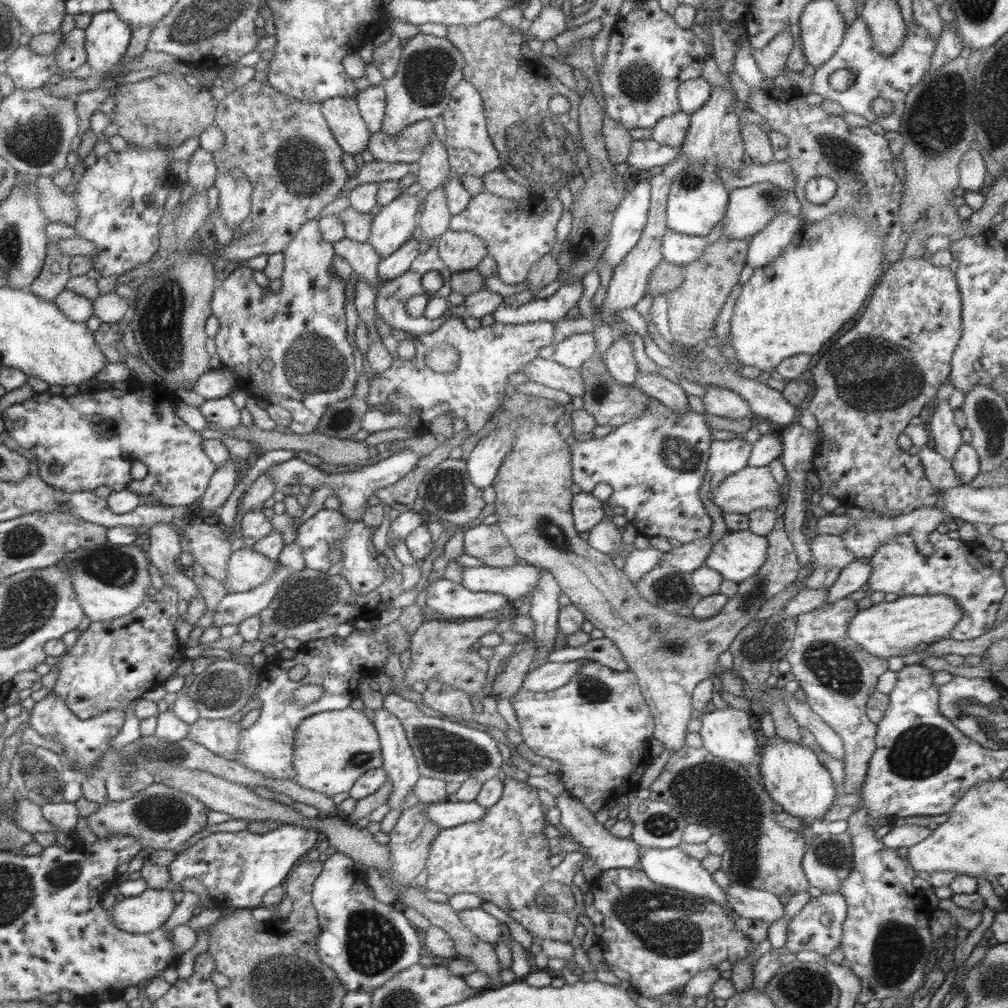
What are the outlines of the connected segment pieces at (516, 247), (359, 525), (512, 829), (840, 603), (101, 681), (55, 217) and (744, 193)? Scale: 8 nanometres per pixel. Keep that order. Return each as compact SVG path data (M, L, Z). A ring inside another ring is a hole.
M484 190L472 195L466 207L456 215L450 215L449 230L467 231L481 238L486 244L486 254L497 264L497 276L507 286L525 281L533 263L550 252L555 244L555 224L561 214L561 202L542 200L530 196L522 200L507 200Z
M323 508L295 529L297 536L293 542L301 549L301 556L307 568L325 572L330 566L327 562L329 549L337 549L343 561L339 575L351 585L354 593L365 594L375 590L383 582L383 567L377 564L378 554L373 550L374 546L371 543L374 530L367 528L363 521L350 521L339 511Z
M506 775L502 784L502 796L499 801L485 810L481 819L439 830L429 847L425 863L425 869L428 872L425 887L427 891L440 892L447 895L448 898L460 893L475 894L484 902L491 903L507 913L513 920L521 924L532 938L536 940L550 938L551 940L569 943L574 935L574 928L578 925L577 916L583 915L585 911L583 894L572 882L573 876L581 868L582 853L579 853L579 851L567 852L557 866L549 865L547 861L550 856L548 839L542 832L544 825L547 823L545 808L537 798L536 789L526 784L526 782L517 782L517 780L513 780ZM549 881L555 881L569 887L575 899L575 906L571 910L555 913L551 908L542 909L535 906L537 891Z
M843 597L830 603L823 603L815 610L798 614L795 617L796 631L791 648L783 656L790 664L790 672L794 680L805 693L808 707L841 737L844 756L843 791L841 791L843 796L857 793L865 782L868 763L876 748L874 743L876 724L869 721L865 715L865 701L876 687L878 676L888 669L885 659L869 654L847 636L847 625L856 612L857 601Z
M163 585L153 595L145 595L143 602L133 612L113 620L90 622L88 627L76 638L69 653L63 655L58 665L58 677L52 692L61 697L69 710L81 720L93 718L95 714L108 710L124 710L129 701L139 698L143 692L161 686L178 666L185 660L185 648L175 636L173 624L177 619L179 598L174 588Z
M35 176L34 178L38 186L39 206L48 222L69 226L75 224L77 207L72 195L58 189L49 176Z
M757 182L746 187L730 189L726 211L722 216L721 234L725 238L748 239L759 232L777 213L786 212L797 217L801 216L800 210L801 205L793 190L785 190L771 183Z

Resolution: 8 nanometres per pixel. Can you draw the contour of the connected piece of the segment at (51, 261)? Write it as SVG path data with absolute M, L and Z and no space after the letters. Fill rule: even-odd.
M55 243L46 244L46 255L39 275L33 280L29 290L41 300L53 301L63 291L69 281L69 263L72 256L65 254Z

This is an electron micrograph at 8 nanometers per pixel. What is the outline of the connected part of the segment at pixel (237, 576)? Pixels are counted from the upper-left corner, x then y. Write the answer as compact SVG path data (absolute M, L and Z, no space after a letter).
M241 547L227 559L226 582L221 585L227 593L247 592L266 582L277 564L278 560L267 560L263 554Z

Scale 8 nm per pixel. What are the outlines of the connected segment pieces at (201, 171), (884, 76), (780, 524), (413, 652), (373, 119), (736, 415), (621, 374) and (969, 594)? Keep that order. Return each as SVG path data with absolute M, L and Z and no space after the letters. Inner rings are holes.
M197 147L188 158L186 175L187 181L185 183L193 186L192 195L206 192L218 175L212 154L204 148Z
M855 17L845 29L841 44L837 50L813 72L812 92L823 99L828 98L840 104L844 112L860 116L866 123L878 124L885 131L898 132L901 115L903 114L903 99L907 91L921 80L931 64L931 57L936 45L932 36L915 21L908 22L905 27L902 43L890 54L882 55L874 47L874 38L867 23L860 17ZM855 69L858 74L855 82L845 90L835 90L829 84L829 77L837 70ZM874 98L882 98L893 103L893 112L885 118L875 118L869 110L869 104Z
M518 392L513 393L511 397L504 397L504 400L501 400L501 405L493 411L493 415L491 415L491 420L495 421L495 428L492 430L505 430L505 428L509 428L509 426L515 426L516 435L513 441L513 446L510 448L510 452L505 455L504 460L500 464L500 467L497 469L494 482L491 484L491 488L495 492L495 499L494 499L494 513L497 515L496 524L499 527L499 530L507 537L509 544L512 546L513 551L517 558L523 559L529 565L533 565L535 567L539 567L541 569L548 570L552 575L553 578L557 581L559 585L560 592L566 594L570 600L570 603L580 610L583 613L584 620L588 620L592 624L592 628L594 629L596 634L605 636L612 640L617 647L617 650L621 653L623 660L626 662L627 668L631 671L637 679L639 690L643 695L645 704L649 707L649 712L653 715L654 718L654 727L652 730L652 738L657 739L662 742L663 748L667 750L671 750L670 754L675 754L675 751L681 750L683 746L685 746L685 726L687 726L687 722L691 720L695 715L695 710L692 705L692 690L695 688L695 685L704 678L709 678L711 674L715 674L718 668L718 658L720 654L728 650L728 646L733 642L734 636L743 628L750 620L752 620L757 614L757 611L769 600L773 598L777 593L783 592L791 583L797 578L797 572L799 572L799 567L797 564L797 556L795 556L795 550L793 550L792 542L788 539L786 532L784 531L784 522L782 521L781 510L778 510L776 523L774 524L774 529L769 531L769 534L765 536L767 539L767 556L765 556L765 562L761 564L761 566L756 570L756 573L753 573L751 576L744 578L743 581L737 583L737 590L735 594L728 596L726 598L726 603L723 605L720 611L717 611L713 616L708 616L702 619L698 619L693 615L688 616L678 616L677 613L660 606L655 606L655 604L651 604L647 602L644 598L641 598L641 595L638 593L636 583L632 583L628 578L627 575L622 571L622 569L617 569L615 565L612 564L612 560L609 556L598 552L597 550L591 548L587 541L581 539L577 534L578 532L574 529L572 514L571 514L571 497L572 493L569 491L569 486L574 482L571 480L570 477L570 464L569 464L569 441L560 437L558 435L558 431L555 429L555 423L557 422L558 418L562 417L564 414L564 406L558 405L557 403L553 402L552 400L533 396L531 394L519 394ZM545 500L553 500L553 504L531 504L531 502L545 502Z
M491 615L472 619L436 618L423 621L410 636L410 665L404 671L403 686L409 687L414 681L427 682L429 679L435 679L466 692L469 698L473 695L485 698L481 688L485 682L487 661L477 654L477 650L470 648L483 634L492 632L495 625L501 621L501 618Z
M381 84L371 85L354 96L358 111L370 133L380 130L386 100Z
M720 386L704 387L705 394L701 399L704 413L725 419L741 419L752 415L746 400L738 394Z
M614 338L602 357L609 374L620 385L626 387L635 382L638 368L633 358L633 350L631 350L629 340Z
M937 531L930 532L928 539L933 549L933 555L929 558L918 552L913 539L906 534L884 540L881 546L877 546L875 554L871 556L871 572L866 582L869 592L893 592L898 597L946 594L948 597L954 598L962 610L960 621L950 630L949 637L961 642L961 640L969 640L985 634L993 626L993 621L996 619L995 609L1005 592L1000 572L1007 555L1002 551L988 552L977 540L963 542L959 539L948 538L945 534L940 534Z

